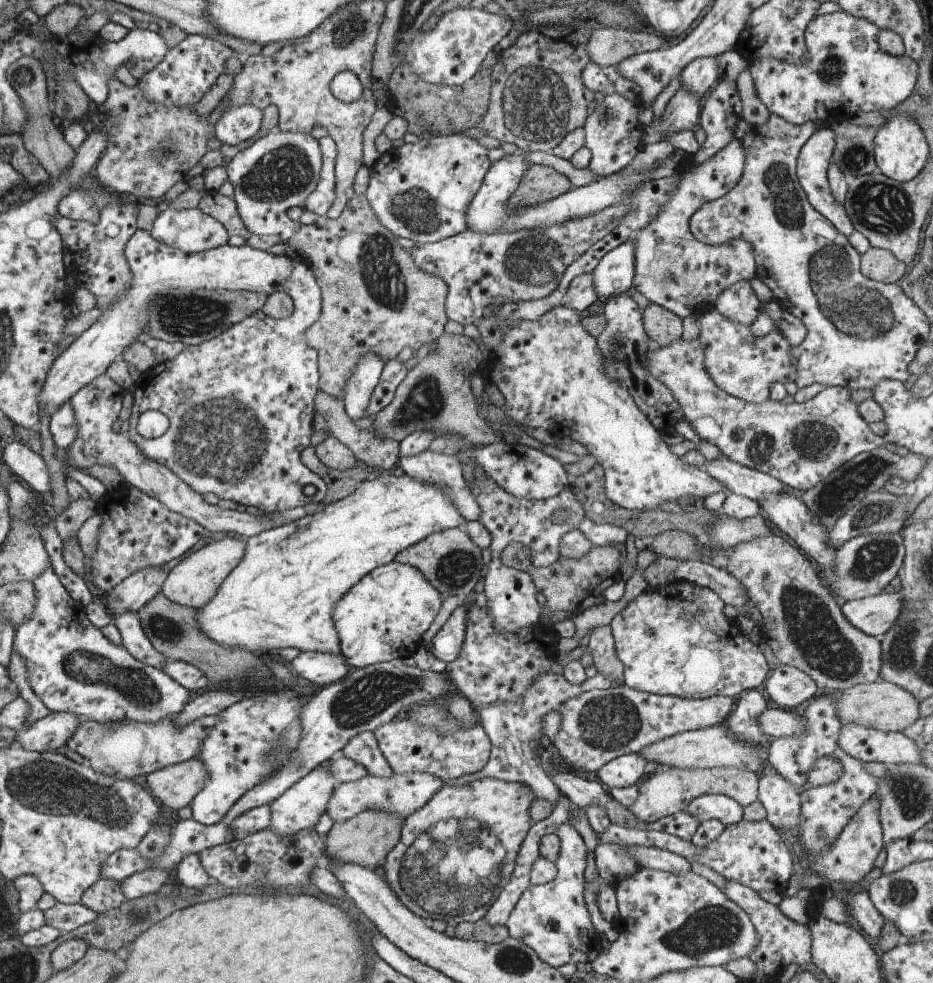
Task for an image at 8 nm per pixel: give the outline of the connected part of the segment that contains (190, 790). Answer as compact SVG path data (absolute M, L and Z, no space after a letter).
M195 758L156 770L146 775L143 780L147 786L151 787L158 801L161 801L164 806L178 811L192 805L193 799L205 788L209 780L209 772L202 760Z

